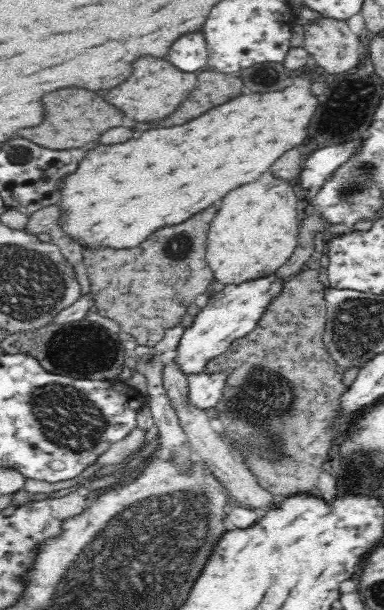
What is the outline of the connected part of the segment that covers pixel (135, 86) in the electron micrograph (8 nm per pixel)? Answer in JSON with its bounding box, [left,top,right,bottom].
[106,57,196,123]

